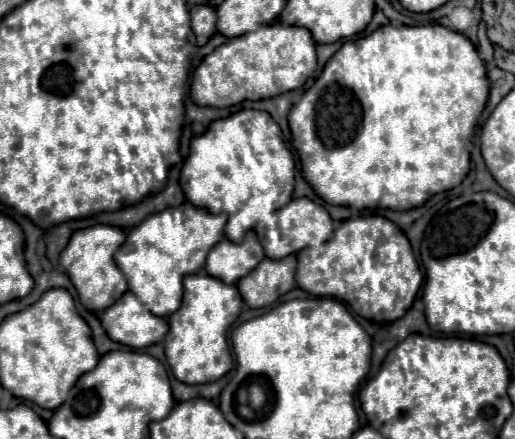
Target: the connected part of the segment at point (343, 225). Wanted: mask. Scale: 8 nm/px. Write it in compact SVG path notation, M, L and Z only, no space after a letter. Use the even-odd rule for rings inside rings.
M362 215L356 219L335 221L332 219L332 237L318 245L318 247L306 247L298 253L298 271L296 281L298 285L318 297L334 297L346 305L354 313L358 313L364 319L390 323L400 319L412 306L416 293L424 283L424 276L420 273L420 267L416 263L416 257L412 253L410 241L400 231L400 227L392 221L388 221L382 215Z

